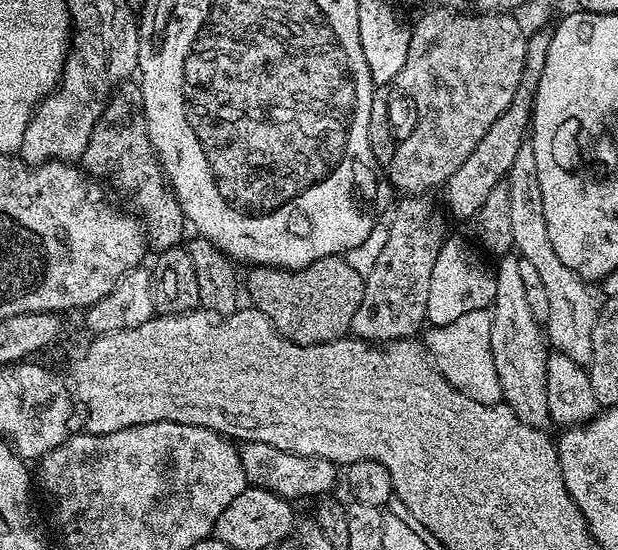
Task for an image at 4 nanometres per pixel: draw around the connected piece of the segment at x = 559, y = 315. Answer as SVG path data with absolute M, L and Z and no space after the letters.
M524 143L521 147L521 151L517 151L517 155L513 159L513 167L507 172L505 184L507 187L507 194L509 195L509 219L513 226L513 246L517 250L518 256L522 258L522 260L532 264L537 271L537 275L541 275L541 284L544 285L546 295L549 299L549 319L545 322L546 340L549 342L550 348L554 350L554 352L569 355L569 359L573 359L578 365L586 366L593 355L593 327L599 318L601 305L598 300L595 302L595 297L591 294L592 286L584 281L583 278L579 277L577 271L569 271L569 267L565 267L565 263L561 263L561 258L557 256L557 251L553 251L553 243L549 243L549 227L545 227L545 203L541 203L541 183L537 180L537 155L533 151L533 147L530 143Z

